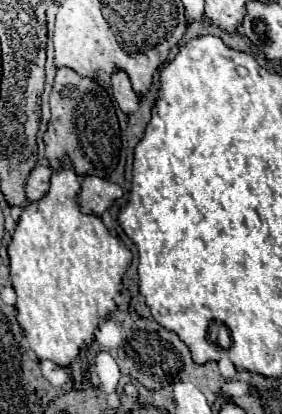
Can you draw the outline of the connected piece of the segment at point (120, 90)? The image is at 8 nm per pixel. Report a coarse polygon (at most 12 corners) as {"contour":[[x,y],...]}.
{"contour":[[112,74],[114,98],[124,114],[138,110],[138,94],[128,74]]}

